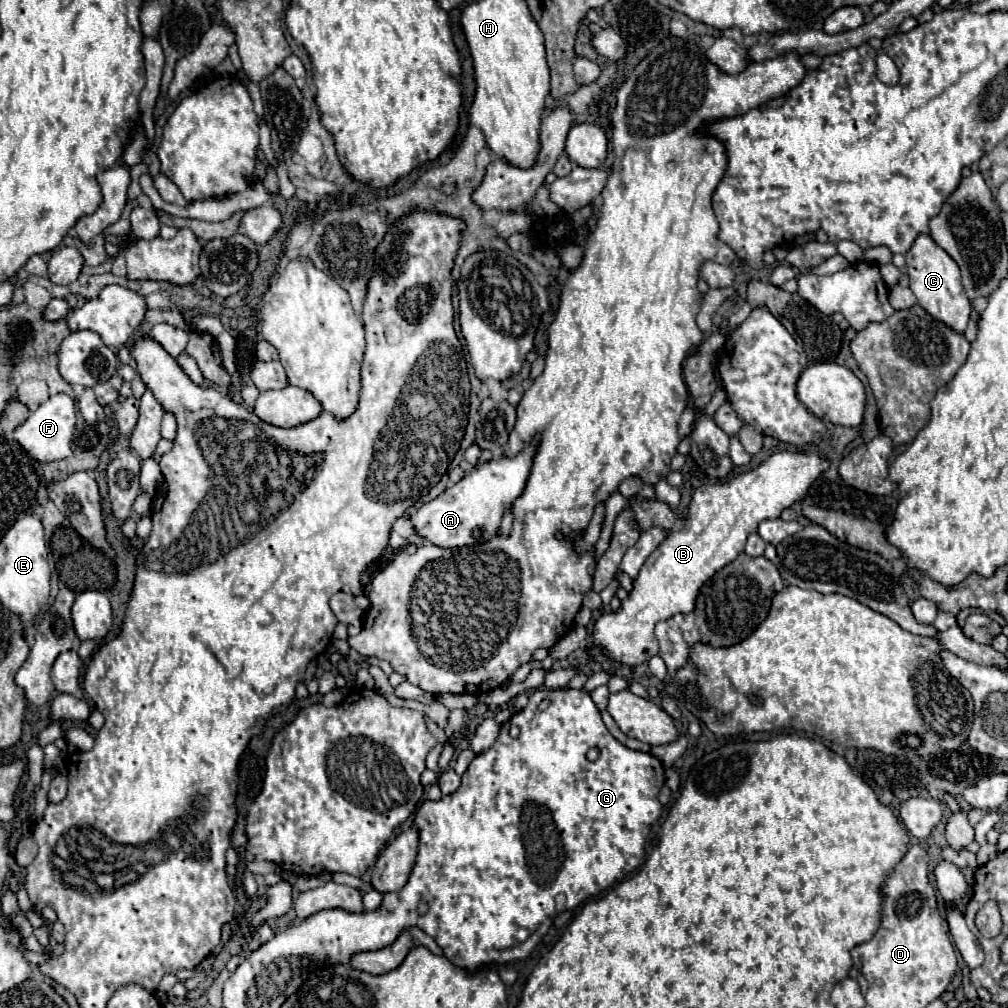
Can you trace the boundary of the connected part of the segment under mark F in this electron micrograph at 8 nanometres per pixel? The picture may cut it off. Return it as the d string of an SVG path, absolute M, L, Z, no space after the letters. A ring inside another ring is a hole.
M57 394L57 396L51 396L47 402L43 402L35 412L31 412L31 416L21 426L15 428L13 440L27 452L31 460L47 464L47 462L71 456L73 430L75 430L73 398L69 398L67 394Z

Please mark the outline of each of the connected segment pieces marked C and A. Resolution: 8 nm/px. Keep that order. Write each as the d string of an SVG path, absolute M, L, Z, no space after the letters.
M919 234L909 252L905 254L907 260L907 274L911 278L909 288L917 296L917 302L937 320L945 322L949 328L955 328L957 332L963 332L967 328L969 316L971 316L971 300L967 298L963 284L961 284L961 272L957 262L935 244L935 240L929 234Z
M537 438L515 458L501 456L501 458L495 458L477 466L473 472L465 474L457 484L443 490L435 500L423 504L417 512L411 514L411 524L417 536L441 548L481 544L497 536L503 510L511 508L513 500L525 488L525 480L531 470L535 444L537 444Z

